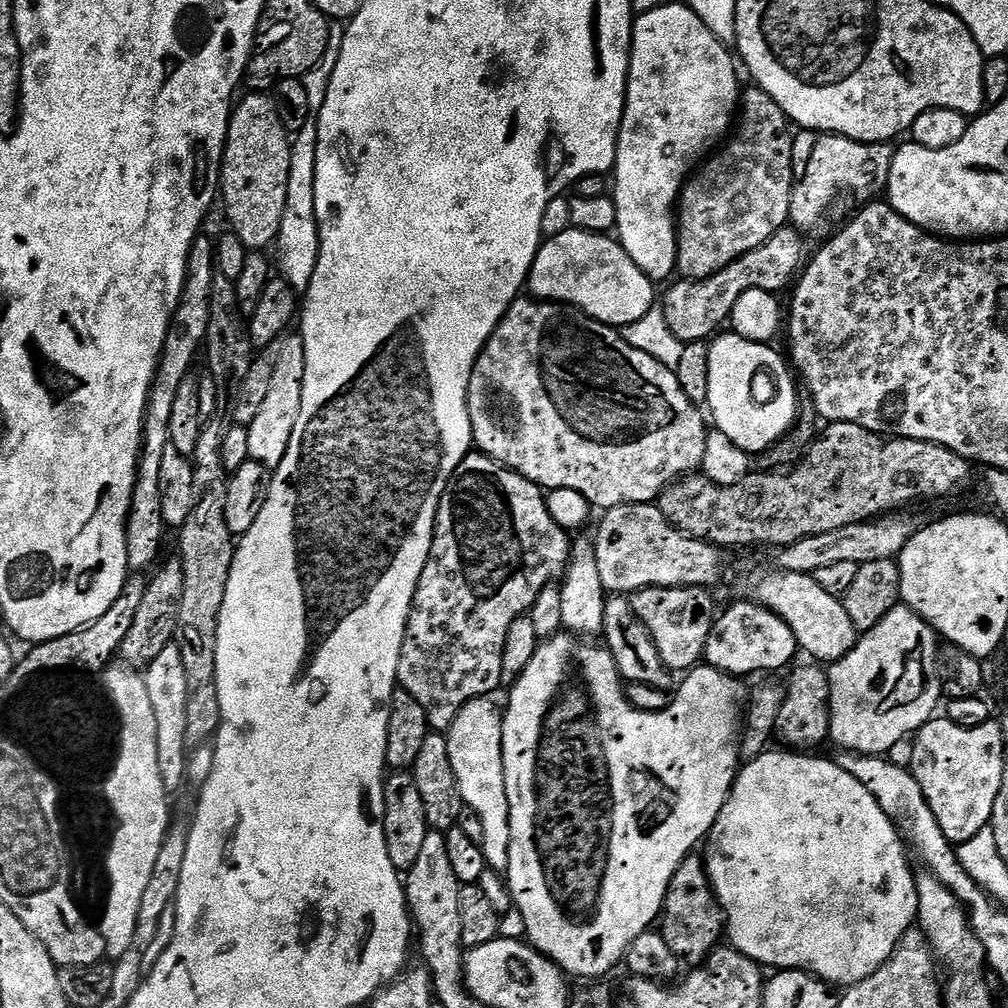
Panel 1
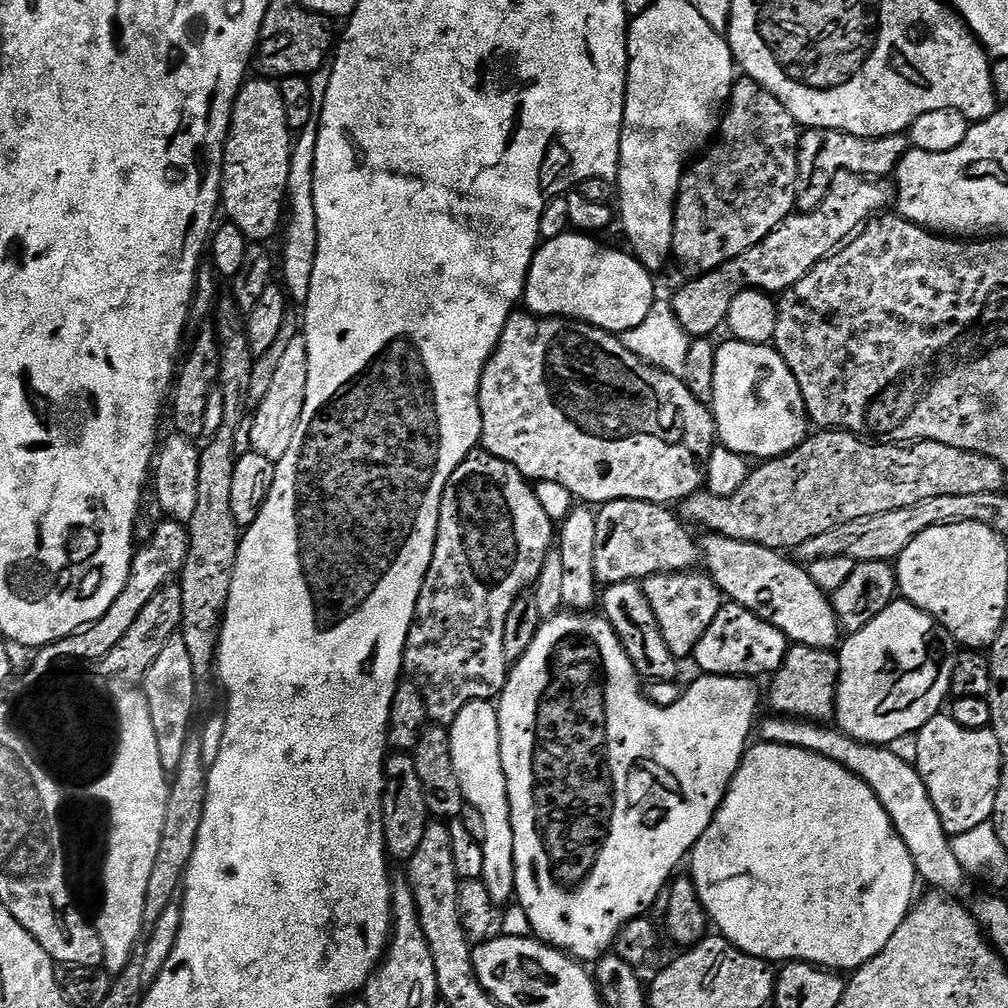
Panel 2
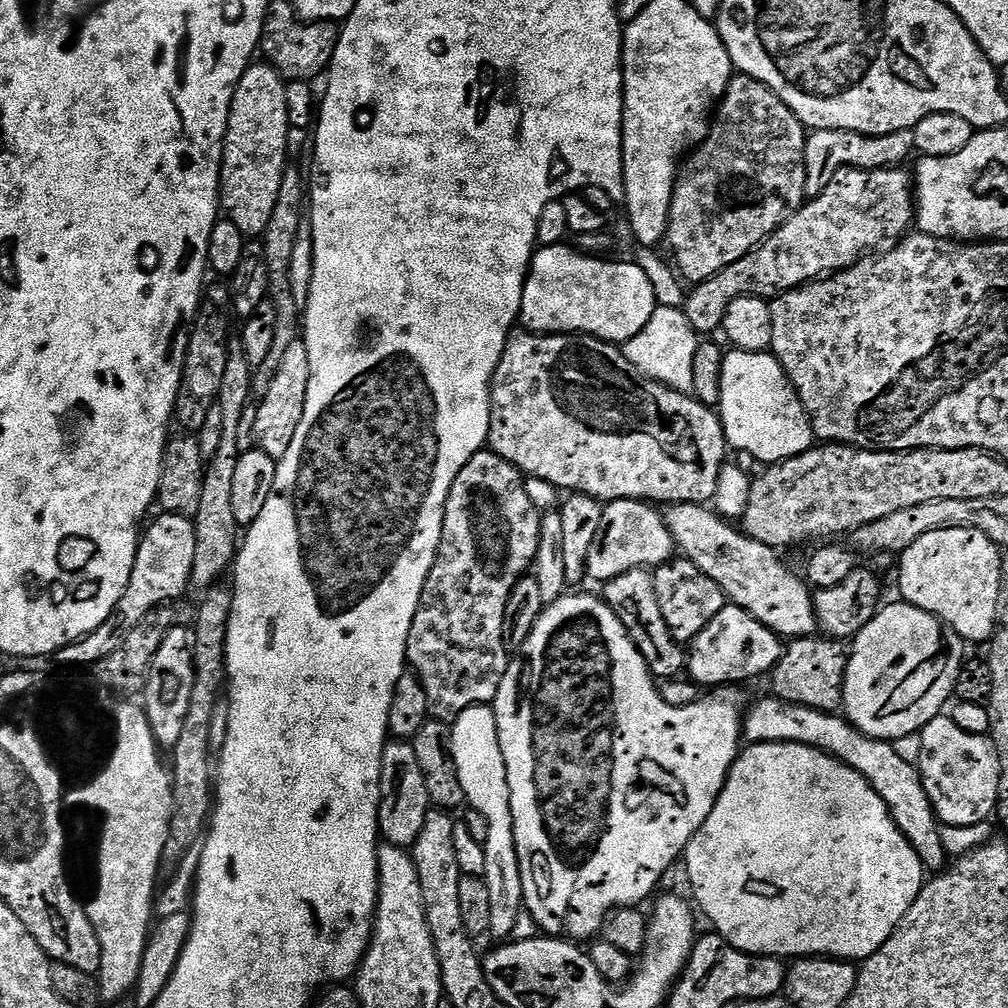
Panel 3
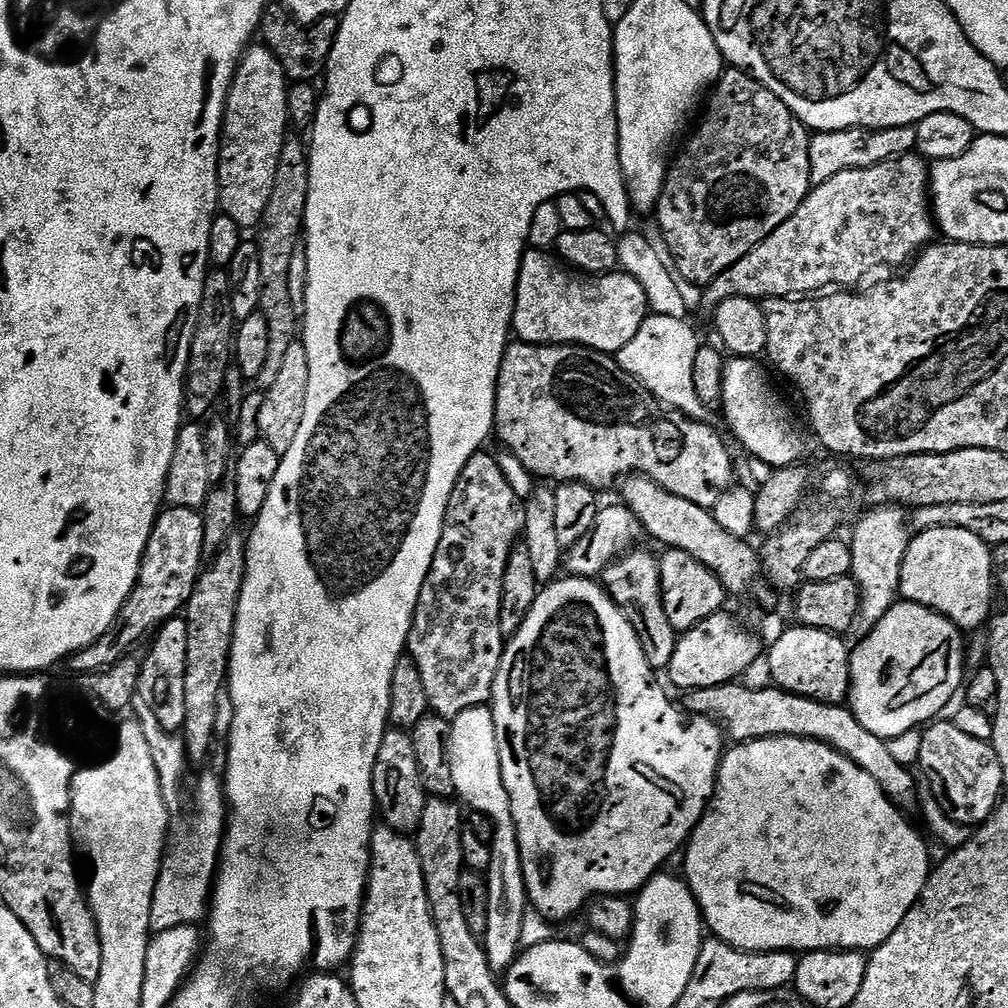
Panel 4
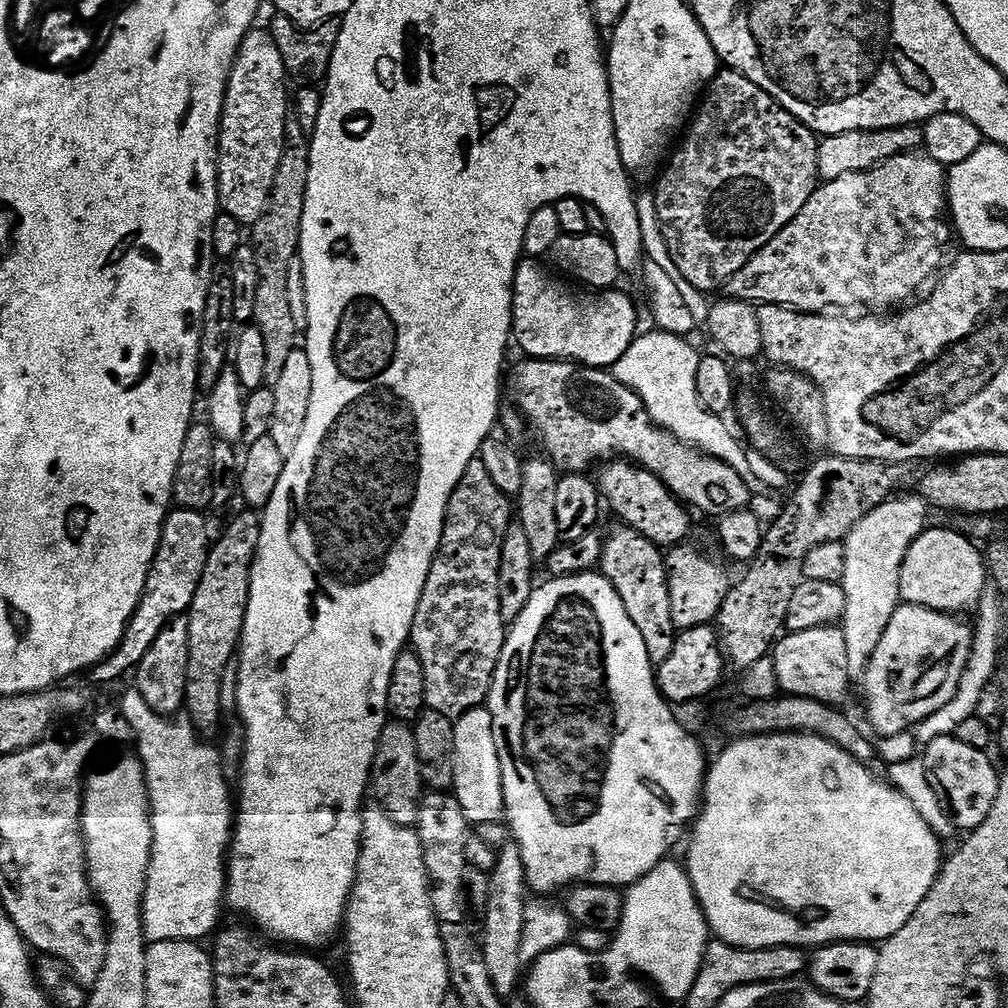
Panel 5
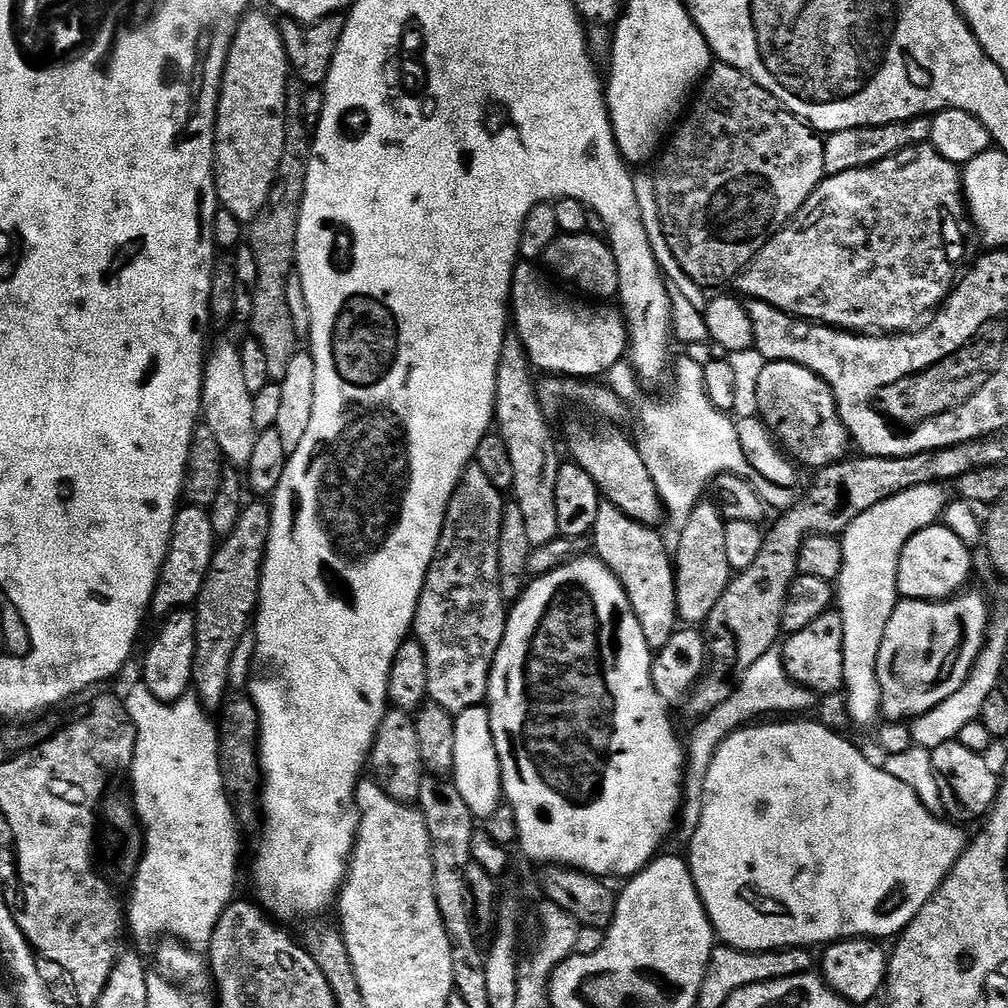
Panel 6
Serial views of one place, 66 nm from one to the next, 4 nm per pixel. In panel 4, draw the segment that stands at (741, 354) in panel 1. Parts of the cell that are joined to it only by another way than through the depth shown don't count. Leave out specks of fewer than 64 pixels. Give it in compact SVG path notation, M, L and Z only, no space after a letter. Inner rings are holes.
M732 358L725 363L722 413L724 412L724 420L728 423L729 430L736 435L737 442L748 451L749 457L761 459L774 470L790 468L803 461L800 459L808 452L808 440L804 437L803 430L796 425L796 416L788 409L787 402L776 393L776 388L768 377L769 369L764 369L760 363L761 361L756 358Z

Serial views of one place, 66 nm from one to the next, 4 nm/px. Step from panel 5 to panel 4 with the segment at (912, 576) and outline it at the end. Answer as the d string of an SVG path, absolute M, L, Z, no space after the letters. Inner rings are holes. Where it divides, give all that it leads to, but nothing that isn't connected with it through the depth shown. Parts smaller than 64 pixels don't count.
M939 528L916 532L909 539L908 549L902 562L899 595L907 603L921 604L922 607L938 612L952 621L957 628L983 629L989 623L994 611L994 577L992 574L992 548L978 534L957 528Z

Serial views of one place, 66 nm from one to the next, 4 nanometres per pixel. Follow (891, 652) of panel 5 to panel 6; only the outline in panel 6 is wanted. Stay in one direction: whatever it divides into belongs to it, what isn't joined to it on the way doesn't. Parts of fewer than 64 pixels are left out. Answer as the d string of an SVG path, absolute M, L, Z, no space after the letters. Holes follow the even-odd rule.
M961 591L947 600L901 599L897 603L890 626L886 626L886 638L882 638L882 650L878 650L876 667L880 683L880 711L889 721L904 722L934 710L934 706L946 702L946 698L966 682L978 654L984 649L984 636L990 619L990 604L984 601L983 594L968 591Z

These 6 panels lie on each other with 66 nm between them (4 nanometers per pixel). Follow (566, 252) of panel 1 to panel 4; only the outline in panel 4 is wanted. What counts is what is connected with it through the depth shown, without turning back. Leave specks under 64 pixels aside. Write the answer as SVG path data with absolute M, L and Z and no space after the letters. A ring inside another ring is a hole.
M528 250L520 263L516 305L512 315L515 339L526 344L578 344L582 348L593 348L609 354L622 350L622 346L626 346L626 342L638 334L639 327L650 315L646 291L623 270L605 272L603 276L574 275L571 267L555 259L552 261L548 256L551 255L544 250Z

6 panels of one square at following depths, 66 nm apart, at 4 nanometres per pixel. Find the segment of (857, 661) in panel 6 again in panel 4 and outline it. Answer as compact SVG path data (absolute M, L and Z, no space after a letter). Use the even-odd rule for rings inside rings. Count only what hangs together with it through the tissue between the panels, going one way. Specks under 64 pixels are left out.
M880 506L856 524L850 535L852 546L851 577L860 586L859 627L870 630L897 603L902 562L908 549L910 524L900 506ZM905 512L905 516L904 516Z

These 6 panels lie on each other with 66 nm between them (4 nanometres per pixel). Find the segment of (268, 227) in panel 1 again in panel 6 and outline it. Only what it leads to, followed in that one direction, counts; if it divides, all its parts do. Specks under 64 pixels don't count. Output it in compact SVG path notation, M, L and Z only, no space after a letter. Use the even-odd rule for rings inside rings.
M252 10L241 20L236 33L232 39L232 45L228 51L228 61L224 67L224 77L220 83L220 105L216 108L216 199L220 208L230 210L230 214L234 214L234 218L238 218L241 222L251 222L258 218L258 214L266 206L266 202L272 193L272 185L276 183L276 171L282 162L282 150L286 142L286 122L288 115L286 114L286 94L288 93L288 85L290 83L290 69L288 66L288 55L284 49L282 42L282 34L280 33L280 25L274 19L271 20L264 12L256 12Z

